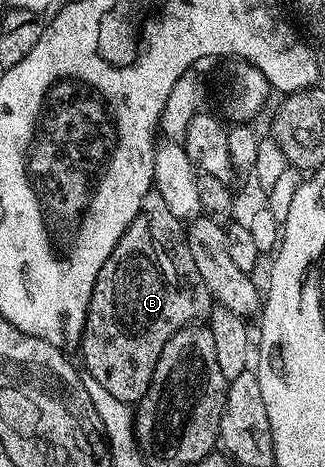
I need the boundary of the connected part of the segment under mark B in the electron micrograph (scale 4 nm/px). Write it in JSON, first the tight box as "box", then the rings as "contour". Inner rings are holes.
{"box":[80,193,212,404],"contour":[[[158,193],[146,194],[140,212],[132,224],[128,224],[124,236],[120,236],[116,248],[112,248],[112,256],[104,260],[100,276],[96,276],[80,343],[85,373],[94,378],[96,384],[112,392],[116,400],[131,404],[141,402],[150,387],[164,344],[168,344],[183,326],[205,319],[212,309],[210,293],[199,274],[196,260],[192,260],[192,252],[186,243],[184,222],[172,214]]]}

